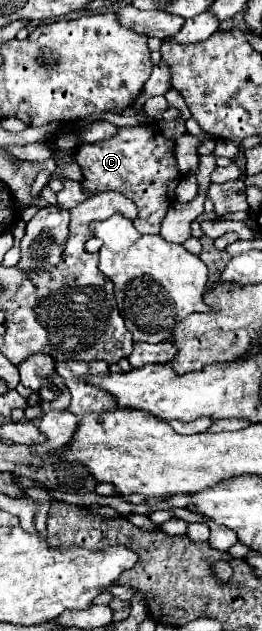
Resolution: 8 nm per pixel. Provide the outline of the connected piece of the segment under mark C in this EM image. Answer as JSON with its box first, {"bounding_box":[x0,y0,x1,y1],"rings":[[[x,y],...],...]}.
{"bounding_box":[74,125,182,233],"rings":[[[136,125],[136,127],[122,127],[114,137],[98,143],[84,143],[76,149],[74,161],[84,171],[84,187],[90,191],[120,191],[138,205],[138,219],[134,227],[140,233],[154,233],[160,231],[160,221],[164,219],[170,201],[174,201],[174,189],[182,179],[176,159],[174,159],[174,143],[164,139],[156,125]]]}

